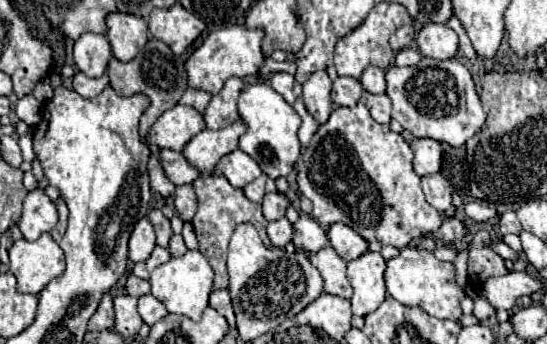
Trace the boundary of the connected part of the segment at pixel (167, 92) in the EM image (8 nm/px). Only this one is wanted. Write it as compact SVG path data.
M156 38L148 40L148 44L130 62L120 62L120 60L112 58L110 64L108 64L108 76L110 76L110 86L116 90L116 94L132 96L132 94L142 92L142 94L146 94L150 98L150 108L140 118L140 134L142 134L142 138L146 138L148 128L156 122L156 118L160 114L164 114L166 110L170 110L170 108L174 108L178 104L180 96L188 88L188 74L186 74L184 62L180 60L180 56L176 56L170 50L168 44L164 44L162 40L156 40Z

